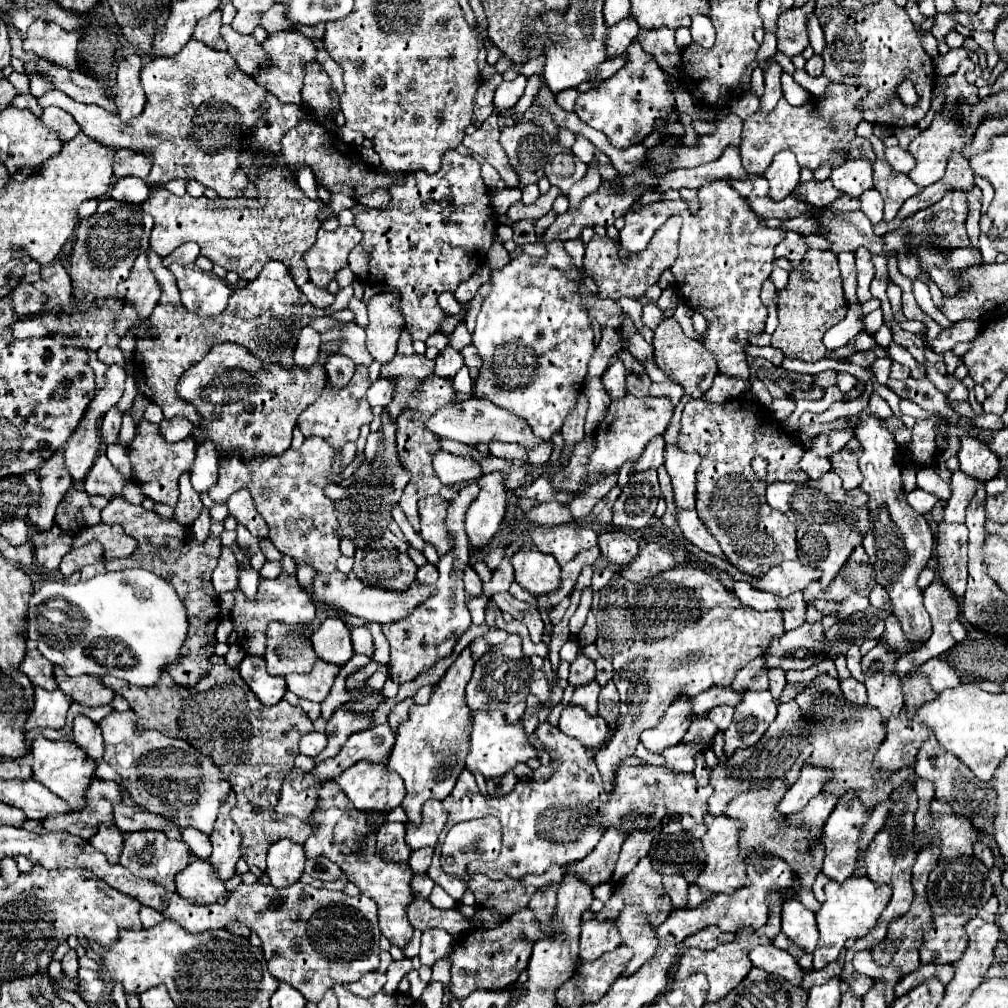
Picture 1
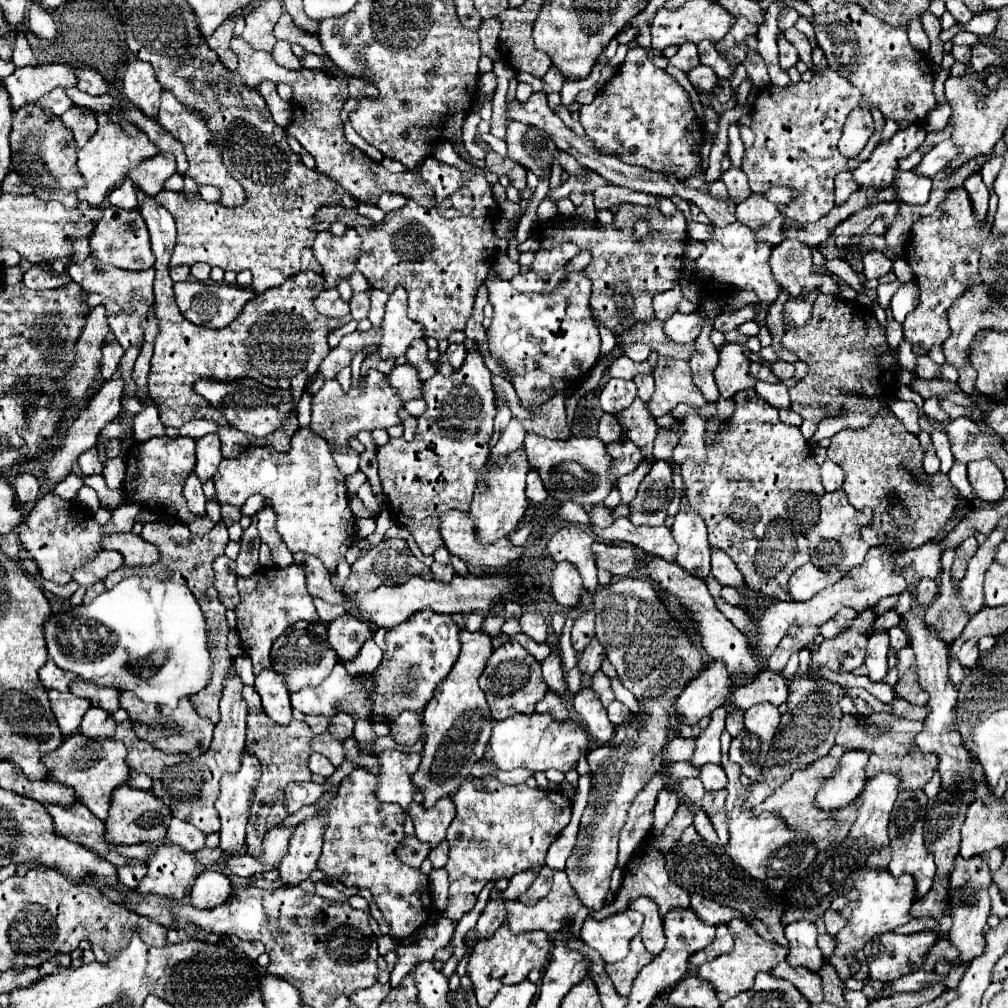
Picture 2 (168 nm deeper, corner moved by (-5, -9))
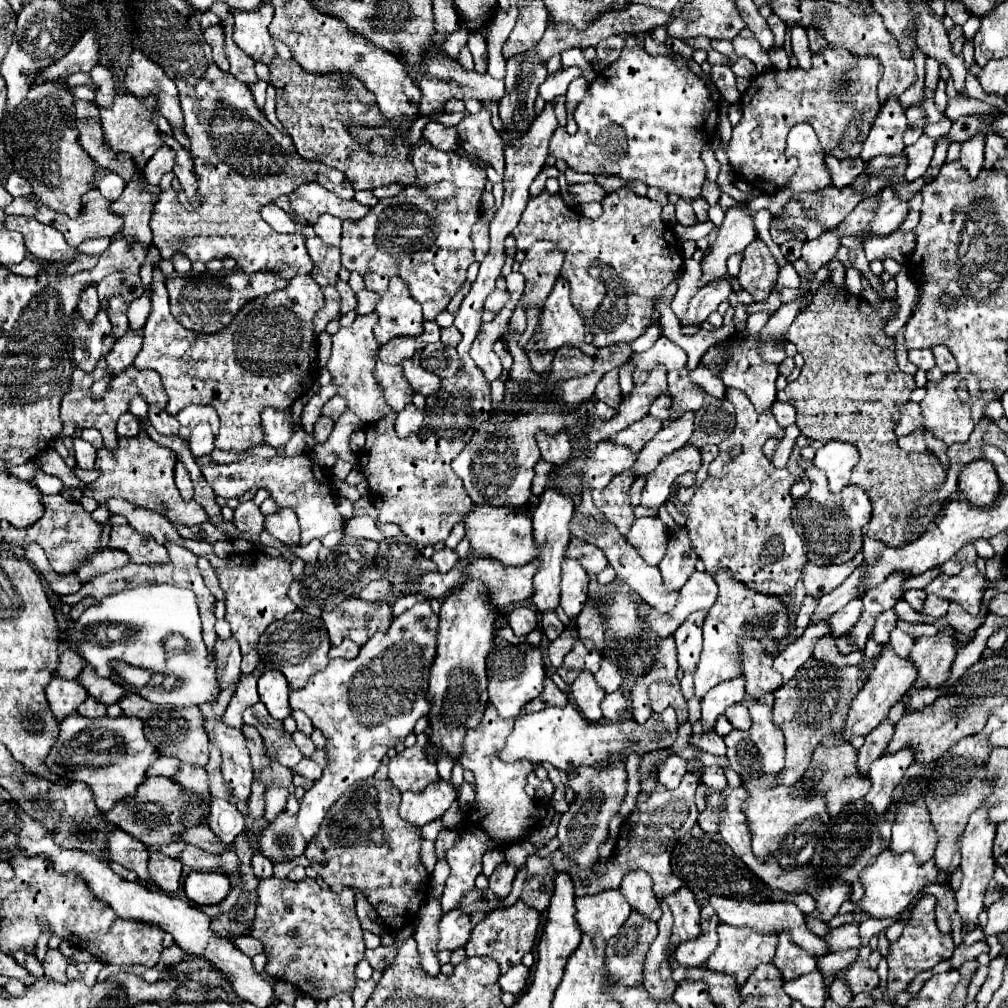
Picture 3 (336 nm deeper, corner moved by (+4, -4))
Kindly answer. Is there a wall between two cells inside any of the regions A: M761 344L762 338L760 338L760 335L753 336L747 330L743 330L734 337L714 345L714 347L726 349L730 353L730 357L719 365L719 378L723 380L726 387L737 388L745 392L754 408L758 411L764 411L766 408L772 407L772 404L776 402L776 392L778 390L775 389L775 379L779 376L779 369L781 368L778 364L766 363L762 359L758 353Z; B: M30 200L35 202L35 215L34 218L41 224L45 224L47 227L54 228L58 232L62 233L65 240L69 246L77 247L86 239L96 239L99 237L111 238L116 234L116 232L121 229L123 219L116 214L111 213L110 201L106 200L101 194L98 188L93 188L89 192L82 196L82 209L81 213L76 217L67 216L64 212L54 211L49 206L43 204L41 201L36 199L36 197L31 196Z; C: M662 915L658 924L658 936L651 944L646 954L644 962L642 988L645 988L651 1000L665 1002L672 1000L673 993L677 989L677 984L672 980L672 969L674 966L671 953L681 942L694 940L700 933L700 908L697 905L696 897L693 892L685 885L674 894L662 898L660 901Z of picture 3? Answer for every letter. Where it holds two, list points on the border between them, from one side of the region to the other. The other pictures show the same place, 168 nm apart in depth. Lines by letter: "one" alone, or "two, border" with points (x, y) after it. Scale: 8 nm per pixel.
A: one
B: one
C: two, border (661, 901), (672, 915), (672, 925), (667, 946), (667, 951), (670, 954)

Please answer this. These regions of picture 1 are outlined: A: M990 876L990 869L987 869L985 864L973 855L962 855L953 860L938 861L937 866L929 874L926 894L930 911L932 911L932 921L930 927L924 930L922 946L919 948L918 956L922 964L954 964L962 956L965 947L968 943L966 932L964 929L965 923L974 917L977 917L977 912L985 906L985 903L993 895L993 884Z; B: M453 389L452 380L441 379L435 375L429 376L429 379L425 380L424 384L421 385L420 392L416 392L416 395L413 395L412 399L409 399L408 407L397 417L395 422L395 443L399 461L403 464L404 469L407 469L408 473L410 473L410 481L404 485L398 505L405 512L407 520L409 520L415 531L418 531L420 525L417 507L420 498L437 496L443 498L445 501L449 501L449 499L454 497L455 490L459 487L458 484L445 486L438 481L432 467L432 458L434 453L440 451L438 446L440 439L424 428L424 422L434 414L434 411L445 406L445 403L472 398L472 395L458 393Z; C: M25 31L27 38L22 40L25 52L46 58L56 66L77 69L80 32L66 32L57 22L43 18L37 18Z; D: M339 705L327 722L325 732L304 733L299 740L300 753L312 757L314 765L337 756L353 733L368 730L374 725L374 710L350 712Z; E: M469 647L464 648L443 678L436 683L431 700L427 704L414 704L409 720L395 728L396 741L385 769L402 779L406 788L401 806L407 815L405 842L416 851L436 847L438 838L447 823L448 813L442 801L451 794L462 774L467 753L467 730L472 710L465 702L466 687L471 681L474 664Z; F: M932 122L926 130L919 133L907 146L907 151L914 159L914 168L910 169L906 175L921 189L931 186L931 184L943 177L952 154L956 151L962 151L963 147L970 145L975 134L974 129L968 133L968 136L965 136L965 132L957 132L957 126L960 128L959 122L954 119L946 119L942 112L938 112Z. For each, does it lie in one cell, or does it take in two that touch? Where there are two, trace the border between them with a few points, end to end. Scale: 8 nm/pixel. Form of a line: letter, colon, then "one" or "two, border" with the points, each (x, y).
A: one
B: one
C: one
D: two, border (324, 732), (327, 739), (326, 743), (312, 757)
E: two, border (441, 801), (430, 799), (421, 808), (420, 823), (416, 826), (407, 826)
F: one

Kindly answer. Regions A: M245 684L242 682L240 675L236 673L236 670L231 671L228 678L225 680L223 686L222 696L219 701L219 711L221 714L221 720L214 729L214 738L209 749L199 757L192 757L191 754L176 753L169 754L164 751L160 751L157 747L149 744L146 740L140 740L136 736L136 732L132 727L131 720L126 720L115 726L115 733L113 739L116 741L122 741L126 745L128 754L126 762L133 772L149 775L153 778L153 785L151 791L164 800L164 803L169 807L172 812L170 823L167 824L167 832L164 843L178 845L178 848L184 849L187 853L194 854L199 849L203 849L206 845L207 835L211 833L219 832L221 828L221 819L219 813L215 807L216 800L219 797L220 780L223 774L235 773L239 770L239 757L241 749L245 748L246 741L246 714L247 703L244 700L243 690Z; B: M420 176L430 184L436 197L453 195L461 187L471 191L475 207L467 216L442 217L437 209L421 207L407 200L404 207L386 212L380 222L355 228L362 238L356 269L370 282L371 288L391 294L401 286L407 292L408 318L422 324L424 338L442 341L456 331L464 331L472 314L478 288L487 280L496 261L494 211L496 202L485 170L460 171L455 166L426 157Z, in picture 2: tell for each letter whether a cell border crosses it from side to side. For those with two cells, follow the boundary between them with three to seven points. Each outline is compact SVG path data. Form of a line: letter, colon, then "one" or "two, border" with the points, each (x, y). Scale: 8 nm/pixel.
A: two, border (173, 818), (177, 817), (193, 824), (206, 835)
B: one

